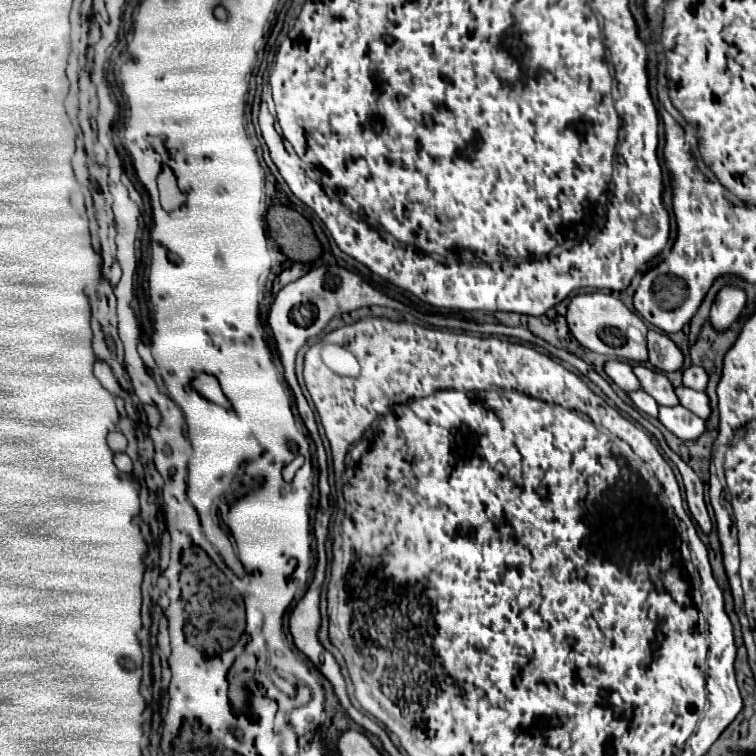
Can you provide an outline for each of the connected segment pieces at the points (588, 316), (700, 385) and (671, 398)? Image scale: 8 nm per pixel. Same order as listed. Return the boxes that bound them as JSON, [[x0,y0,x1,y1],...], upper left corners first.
[[568,293,648,363],[684,367,708,391],[634,365,678,407]]

